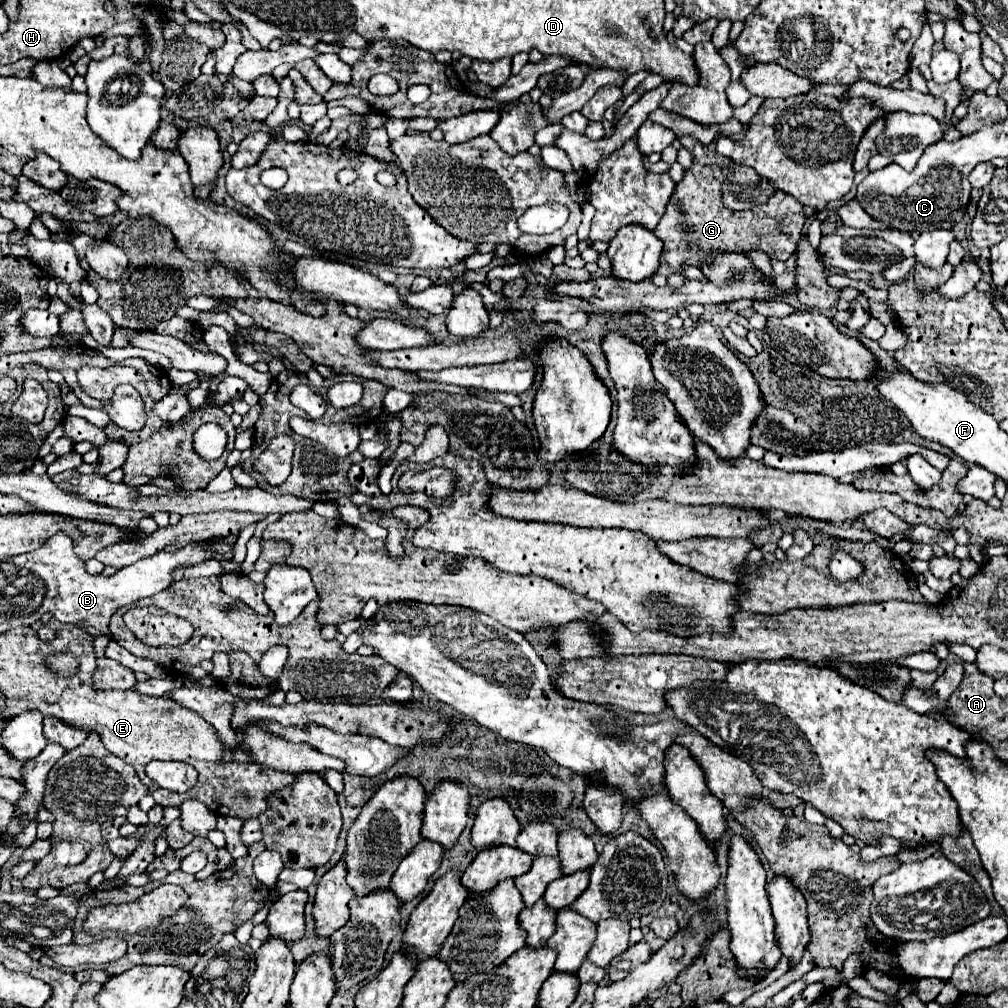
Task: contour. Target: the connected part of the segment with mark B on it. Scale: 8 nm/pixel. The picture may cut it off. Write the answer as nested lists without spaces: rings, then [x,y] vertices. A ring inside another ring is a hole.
[[[56,534],[42,548],[22,554],[22,556],[14,556],[12,564],[16,564],[16,568],[28,568],[32,576],[40,576],[40,580],[44,580],[44,588],[48,588],[48,592],[44,592],[44,604],[40,604],[40,616],[50,612],[62,624],[84,622],[84,630],[88,634],[110,636],[110,630],[108,630],[110,616],[122,606],[134,604],[142,598],[148,598],[166,590],[174,582],[172,572],[176,568],[194,566],[204,560],[228,560],[232,556],[234,556],[234,548],[226,554],[220,554],[212,548],[212,540],[200,540],[184,548],[178,548],[172,554],[162,550],[156,556],[150,556],[150,558],[138,560],[136,564],[120,568],[114,576],[106,578],[102,574],[98,576],[88,574],[84,562],[76,560],[72,552],[72,540],[64,534]]]

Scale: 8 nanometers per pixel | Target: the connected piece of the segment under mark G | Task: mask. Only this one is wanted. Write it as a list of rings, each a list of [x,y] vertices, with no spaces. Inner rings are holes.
[[[694,164],[692,168],[688,168],[686,178],[676,184],[676,192],[672,194],[672,200],[668,202],[668,208],[654,232],[664,242],[662,256],[672,266],[672,270],[680,272],[682,264],[698,266],[702,258],[710,260],[720,252],[742,254],[746,250],[758,248],[771,258],[782,262],[786,262],[795,252],[806,222],[804,206],[794,196],[788,196],[778,190],[766,204],[754,204],[750,210],[732,212],[724,208],[720,192],[722,182],[730,178],[734,178],[734,182],[744,182],[744,184],[756,184],[760,180],[754,168],[742,164],[734,164],[734,170]]]

